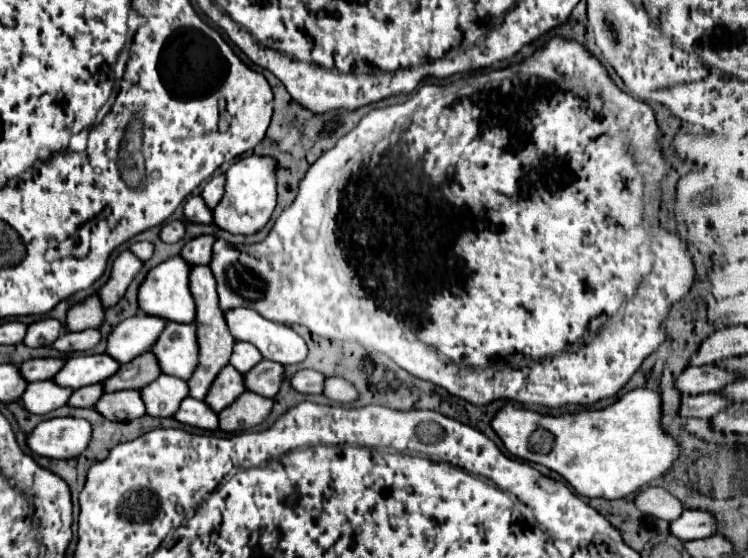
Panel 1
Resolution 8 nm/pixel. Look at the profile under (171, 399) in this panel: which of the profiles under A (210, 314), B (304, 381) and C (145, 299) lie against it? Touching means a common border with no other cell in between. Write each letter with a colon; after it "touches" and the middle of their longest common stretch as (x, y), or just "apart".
A: touches (187, 387)
B: apart
C: apart

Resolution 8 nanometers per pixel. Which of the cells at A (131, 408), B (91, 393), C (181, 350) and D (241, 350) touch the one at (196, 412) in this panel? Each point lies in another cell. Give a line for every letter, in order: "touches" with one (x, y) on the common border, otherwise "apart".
A: apart
B: apart
C: apart
D: apart

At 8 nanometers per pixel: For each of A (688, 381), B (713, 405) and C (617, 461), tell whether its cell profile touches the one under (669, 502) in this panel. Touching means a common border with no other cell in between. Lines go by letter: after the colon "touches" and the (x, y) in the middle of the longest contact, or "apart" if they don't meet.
A: apart
B: apart
C: touches (640, 490)

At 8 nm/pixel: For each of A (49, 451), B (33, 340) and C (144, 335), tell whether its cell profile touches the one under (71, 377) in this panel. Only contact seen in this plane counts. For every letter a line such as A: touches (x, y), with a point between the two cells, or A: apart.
A: apart
B: apart
C: touches (114, 359)

